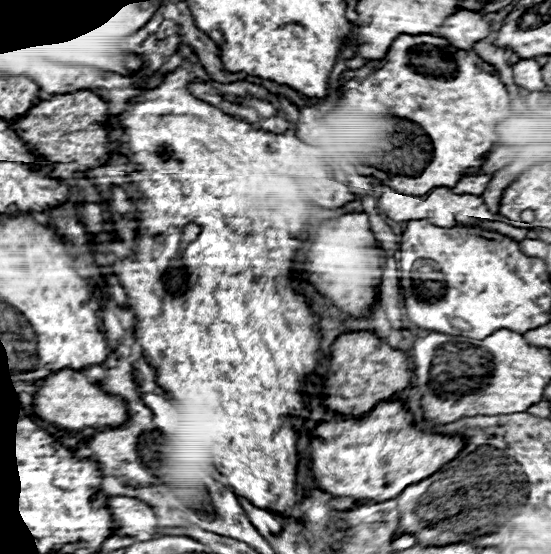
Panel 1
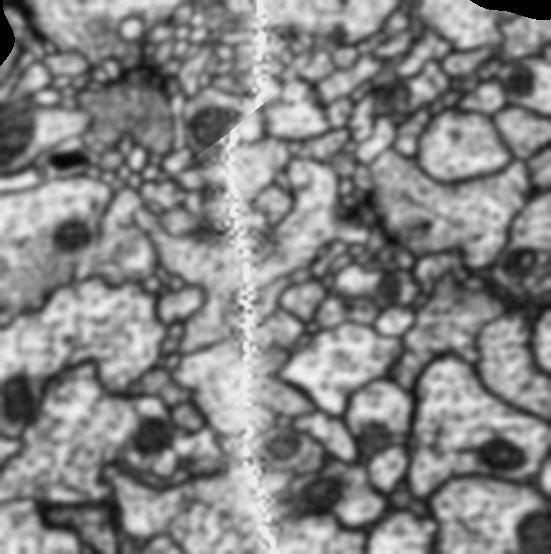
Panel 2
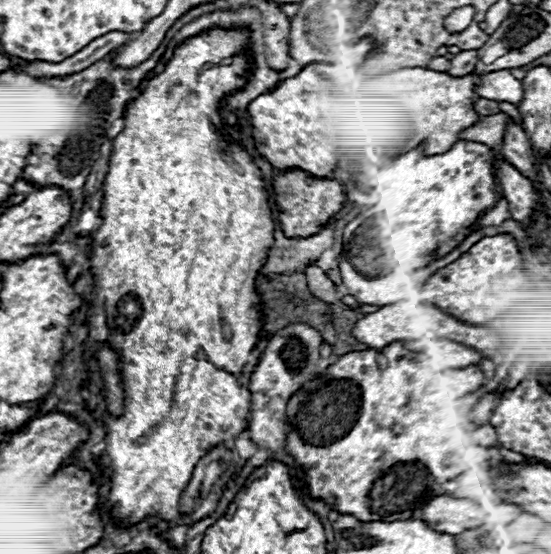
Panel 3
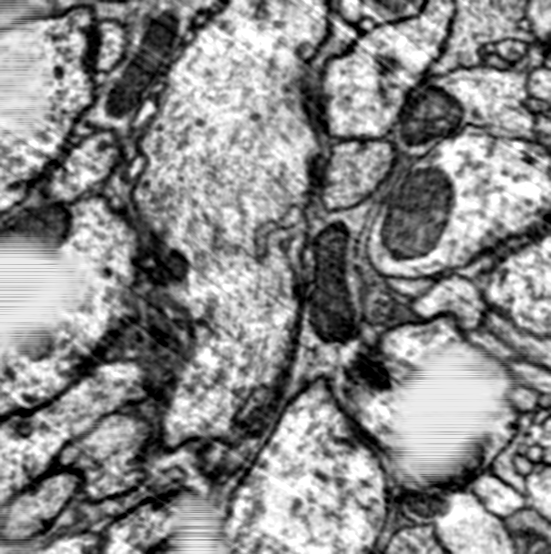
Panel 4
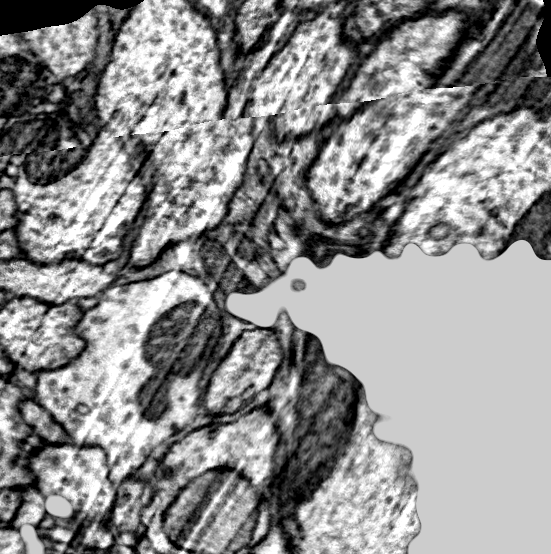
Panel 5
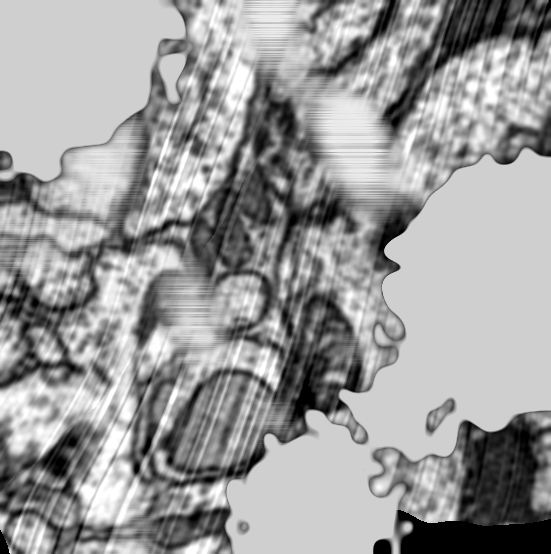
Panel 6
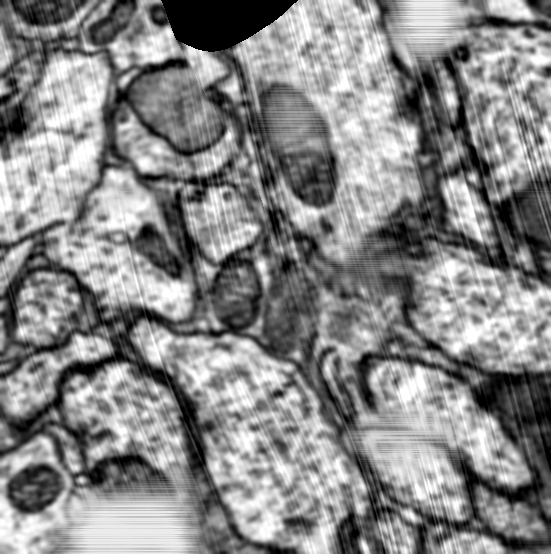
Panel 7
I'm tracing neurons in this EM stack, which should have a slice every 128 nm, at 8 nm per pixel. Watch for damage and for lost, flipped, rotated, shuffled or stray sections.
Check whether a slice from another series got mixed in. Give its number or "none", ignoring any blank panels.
2

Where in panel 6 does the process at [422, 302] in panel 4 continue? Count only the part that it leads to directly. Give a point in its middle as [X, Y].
[70, 234]

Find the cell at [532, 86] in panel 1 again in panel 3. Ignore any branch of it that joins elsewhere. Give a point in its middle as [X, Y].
[483, 435]

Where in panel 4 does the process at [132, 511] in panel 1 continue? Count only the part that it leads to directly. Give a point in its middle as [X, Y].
[112, 42]

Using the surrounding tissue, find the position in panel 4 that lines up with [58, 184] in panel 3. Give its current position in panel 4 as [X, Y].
[99, 138]

